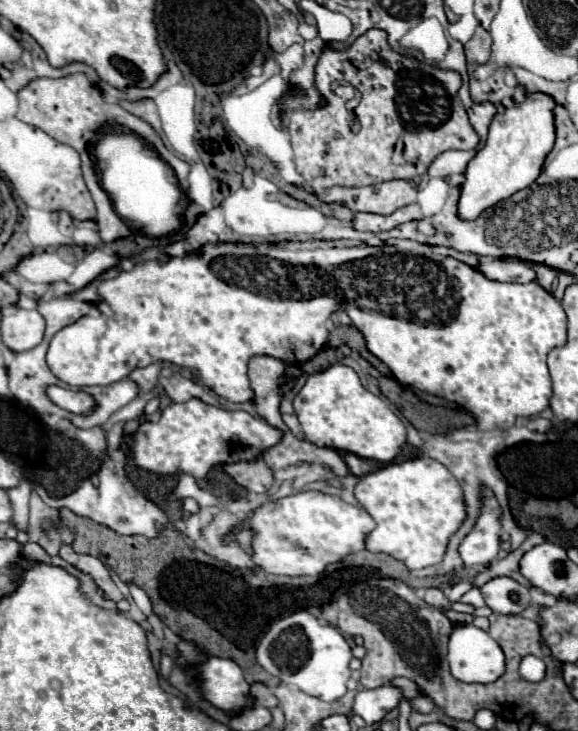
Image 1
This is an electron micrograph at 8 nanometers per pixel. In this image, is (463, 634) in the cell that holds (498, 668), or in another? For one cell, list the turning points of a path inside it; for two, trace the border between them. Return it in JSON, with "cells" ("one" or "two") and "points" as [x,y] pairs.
{"cells":"one","points":[[486,662]]}

